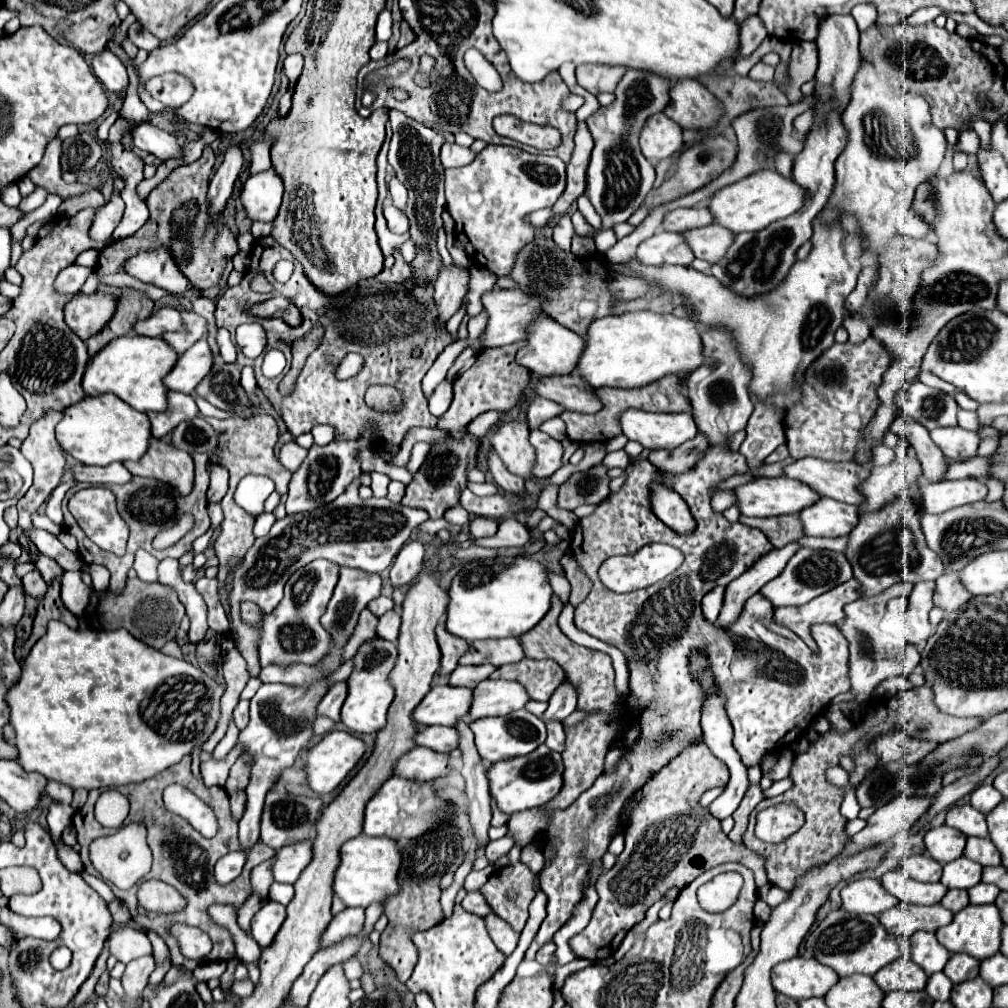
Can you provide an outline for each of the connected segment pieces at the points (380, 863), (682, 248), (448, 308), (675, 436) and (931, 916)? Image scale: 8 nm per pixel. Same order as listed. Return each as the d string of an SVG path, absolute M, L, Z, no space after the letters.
M361 833L349 839L341 847L341 863L333 879L333 895L337 895L347 907L367 907L373 901L385 901L387 895L397 891L397 871L401 865L399 849L393 839L369 837Z
M661 231L637 247L635 259L641 265L689 265L693 261L693 253L685 245L681 233Z
M441 267L439 277L435 281L435 293L433 293L433 301L437 307L437 325L443 327L463 305L463 297L467 293L467 281L469 281L469 273L459 269L459 267L451 267L445 269Z
M625 409L619 417L621 431L627 439L641 443L645 449L675 449L697 435L691 413L649 413Z
M897 903L893 909L887 909L879 915L881 925L889 933L901 935L901 937L911 937L919 929L937 931L939 927L947 925L951 919L953 919L953 913L939 903L929 907Z

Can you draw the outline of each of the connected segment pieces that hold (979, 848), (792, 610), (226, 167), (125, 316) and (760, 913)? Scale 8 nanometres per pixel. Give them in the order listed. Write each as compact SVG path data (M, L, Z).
M967 837L967 847L963 855L983 867L1001 865L1001 855L989 837Z
M849 579L843 585L837 585L835 589L815 597L813 601L801 605L801 607L777 607L775 609L775 623L795 631L811 649L815 649L815 643L811 639L809 627L815 623L837 623L843 619L843 605L855 601L859 583L855 579Z
M231 143L225 149L225 157L221 167L217 169L217 173L213 175L211 183L209 183L209 205L211 205L211 213L221 213L225 209L225 203L233 191L233 183L239 177L243 167L243 153L241 147L237 143Z
M101 283L97 287L97 291L111 293L117 299L117 307L115 307L111 321L99 333L95 333L93 337L87 339L89 353L97 353L107 341L111 341L115 337L133 333L131 325L153 313L153 301L143 291L137 291L133 287L115 287L115 285Z
M757 899L754 906L754 916L759 922L765 923L769 920L771 915L771 908L761 899Z

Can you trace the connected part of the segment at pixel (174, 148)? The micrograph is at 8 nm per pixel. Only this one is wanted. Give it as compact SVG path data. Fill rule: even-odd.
M137 123L133 127L131 135L133 135L133 143L139 149L153 153L161 161L167 161L167 159L173 159L173 157L181 155L181 147L177 143L177 137L167 133L167 131L157 129L151 123Z

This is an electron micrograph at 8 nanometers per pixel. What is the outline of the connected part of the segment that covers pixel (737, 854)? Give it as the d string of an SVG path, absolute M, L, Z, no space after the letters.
M695 743L647 781L643 787L645 799L631 813L625 829L625 851L617 857L613 869L597 879L595 889L599 893L599 903L593 909L593 917L589 925L569 941L577 957L592 962L611 957L625 933L639 923L645 917L645 911L671 887L685 887L717 865L741 863L753 871L757 888L768 883L763 857L747 851L743 843L731 843L721 831L721 823L697 803L707 789L713 789L713 759L717 757L705 743Z

